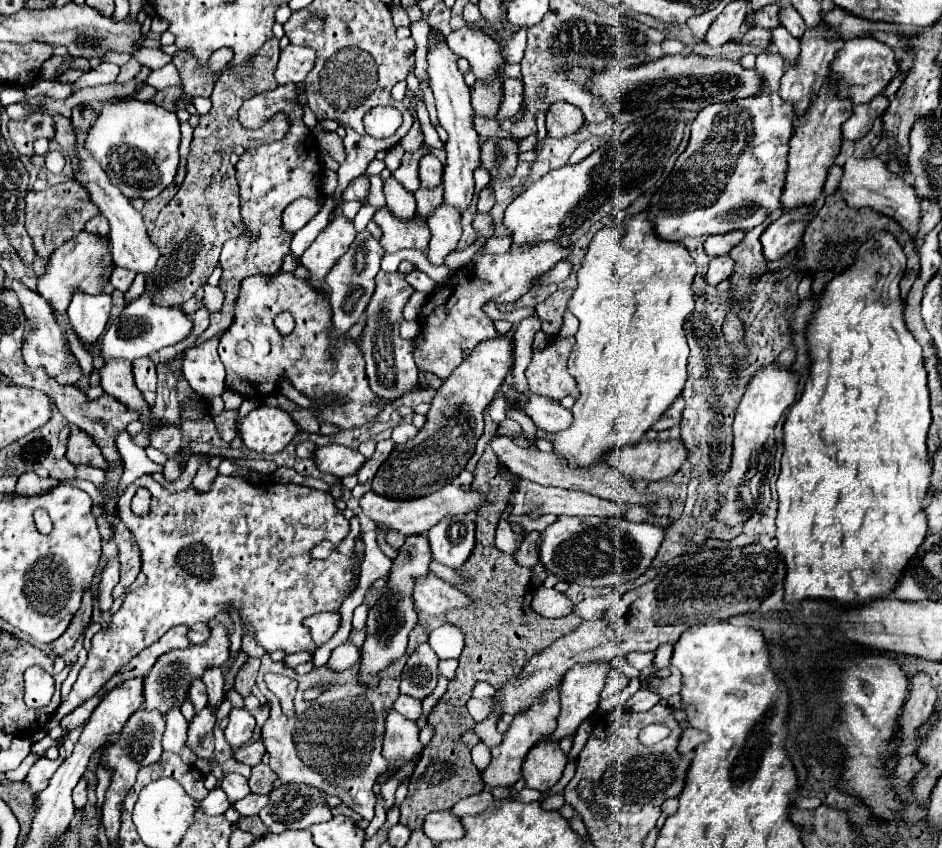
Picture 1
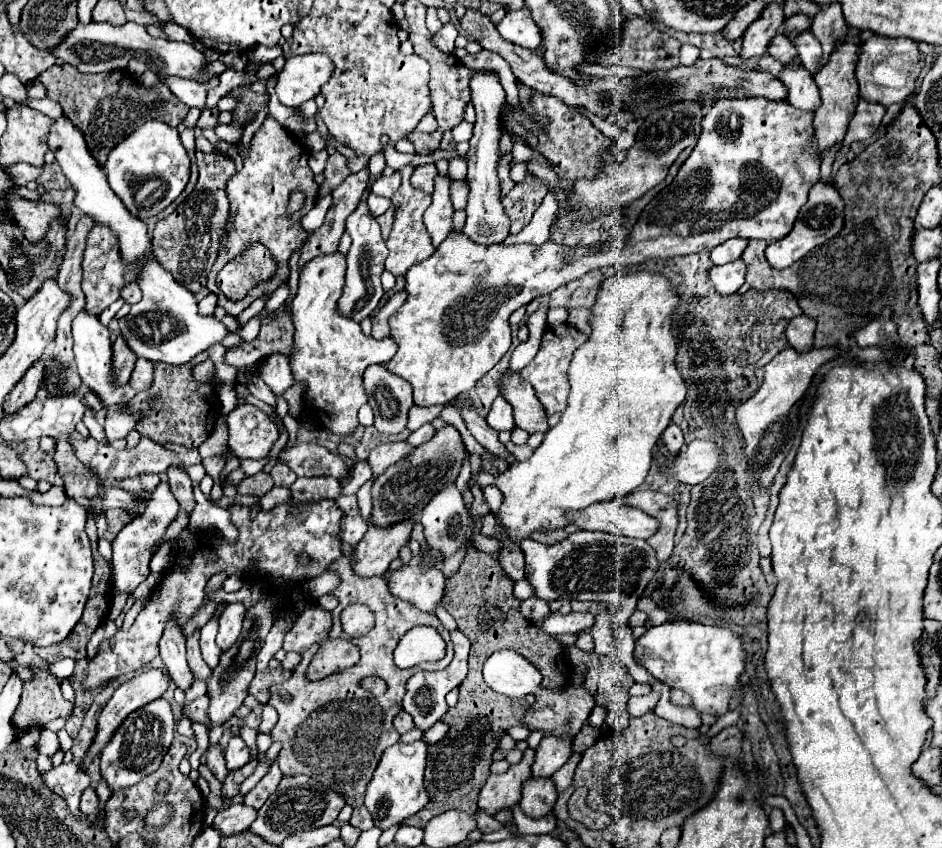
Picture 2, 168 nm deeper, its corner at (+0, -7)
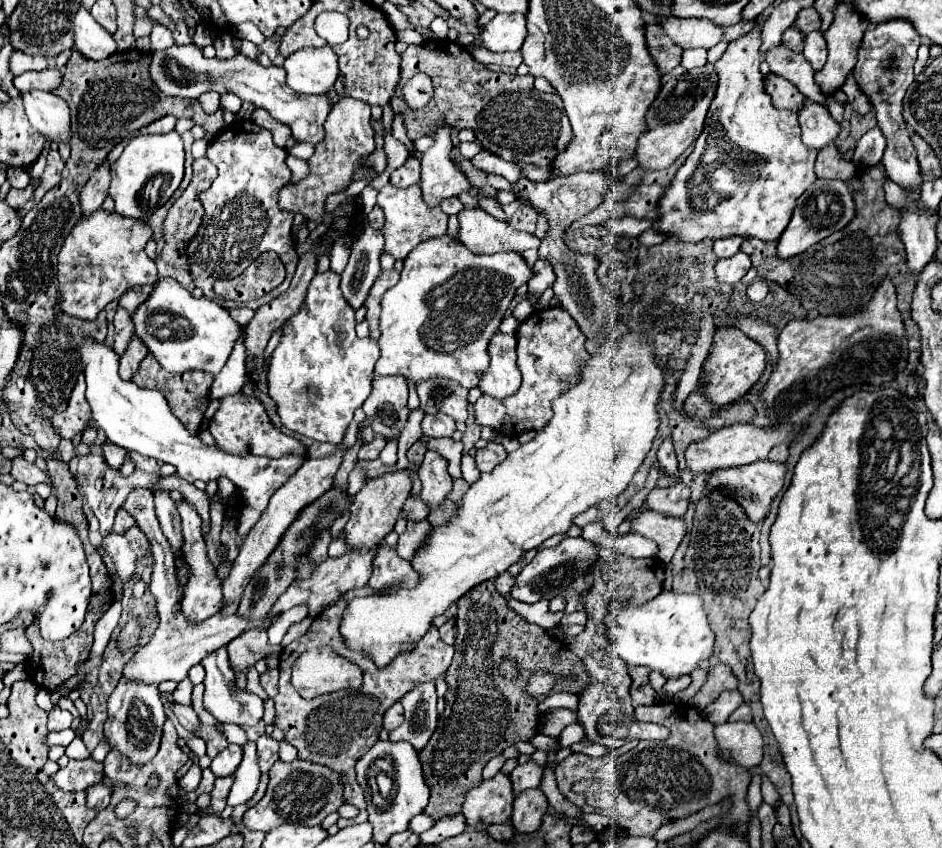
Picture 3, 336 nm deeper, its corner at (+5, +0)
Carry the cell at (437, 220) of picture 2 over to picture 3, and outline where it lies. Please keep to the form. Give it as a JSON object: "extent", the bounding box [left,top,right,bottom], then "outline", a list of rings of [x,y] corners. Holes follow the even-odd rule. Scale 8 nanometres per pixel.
{"extent":[421,125,469,207],"outline":[[[447,125],[439,127],[433,137],[435,145],[429,147],[421,157],[421,191],[427,207],[441,205],[443,199],[467,191],[469,181],[451,163],[451,129]]]}

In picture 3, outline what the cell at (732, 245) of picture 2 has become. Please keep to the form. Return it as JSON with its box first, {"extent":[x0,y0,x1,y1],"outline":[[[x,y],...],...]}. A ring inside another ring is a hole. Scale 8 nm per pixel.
{"extent":[713,237,743,259],"outline":[[[727,237],[727,239],[719,239],[713,243],[713,251],[715,255],[721,259],[721,257],[731,257],[739,251],[743,243],[743,237]]]}

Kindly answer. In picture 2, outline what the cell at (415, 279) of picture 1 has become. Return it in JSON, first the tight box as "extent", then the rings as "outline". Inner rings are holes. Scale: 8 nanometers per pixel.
{"extent":[386,166,434,276],"outline":[[[412,166],[402,168],[400,174],[402,174],[402,186],[390,198],[392,208],[394,208],[394,228],[392,228],[392,232],[390,232],[388,240],[386,240],[386,246],[390,250],[390,254],[386,258],[386,270],[392,272],[394,276],[406,274],[416,262],[428,258],[434,252],[432,240],[430,240],[430,236],[428,236],[428,232],[424,228],[424,220],[422,220],[424,210],[430,206],[430,196],[426,192],[420,192],[420,190],[416,190],[416,188],[410,186]]]}

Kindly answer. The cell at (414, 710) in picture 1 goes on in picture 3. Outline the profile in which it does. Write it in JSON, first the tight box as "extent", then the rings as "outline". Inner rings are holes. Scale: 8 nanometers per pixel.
{"extent":[383,703,403,731],"outline":[[[395,703],[393,707],[387,709],[387,713],[385,713],[385,717],[383,717],[383,727],[385,727],[387,731],[393,731],[393,729],[397,729],[401,723],[403,723],[403,707],[401,707],[401,703]]]}

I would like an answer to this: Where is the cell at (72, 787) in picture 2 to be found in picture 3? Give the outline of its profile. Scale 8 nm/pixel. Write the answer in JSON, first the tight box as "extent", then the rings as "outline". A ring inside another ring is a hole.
{"extent":[51,757,103,791],"outline":[[[91,757],[77,761],[69,759],[67,767],[61,767],[55,775],[51,775],[53,783],[63,791],[83,791],[89,785],[101,783],[103,779],[103,763],[95,763]]]}

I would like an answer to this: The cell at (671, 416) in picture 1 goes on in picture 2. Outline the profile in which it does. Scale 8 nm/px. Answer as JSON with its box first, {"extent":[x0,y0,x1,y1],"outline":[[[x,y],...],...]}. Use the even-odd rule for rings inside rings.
{"extent":[664,424,684,456],"outline":[[[670,424],[670,426],[666,428],[666,432],[664,432],[664,446],[666,446],[666,450],[668,450],[672,456],[676,456],[676,454],[680,452],[680,448],[684,446],[684,436],[682,436],[680,426]]]}

